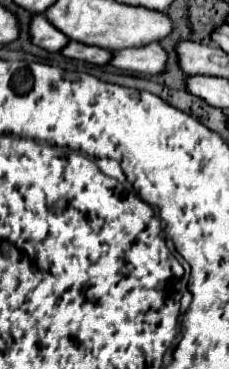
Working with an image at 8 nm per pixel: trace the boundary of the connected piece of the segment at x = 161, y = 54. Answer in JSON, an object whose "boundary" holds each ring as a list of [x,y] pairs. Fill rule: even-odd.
{"boundary":[[[146,44],[142,48],[114,50],[110,66],[118,70],[130,70],[138,74],[158,74],[166,68],[166,52],[160,44]]]}

